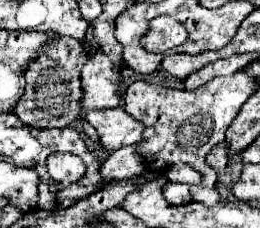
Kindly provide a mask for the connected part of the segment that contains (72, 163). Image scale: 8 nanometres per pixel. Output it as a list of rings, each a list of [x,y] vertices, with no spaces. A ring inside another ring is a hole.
[[[54,153],[48,157],[46,165],[48,165],[48,173],[54,181],[76,181],[84,175],[84,163],[76,155]]]

